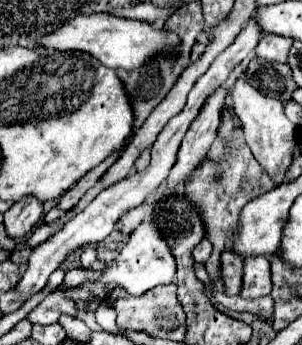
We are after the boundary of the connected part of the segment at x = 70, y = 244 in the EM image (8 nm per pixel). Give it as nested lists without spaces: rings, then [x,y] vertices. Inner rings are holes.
[[[251,16],[247,28],[237,36],[237,40],[235,40],[225,52],[221,52],[221,54],[213,60],[211,68],[195,82],[195,88],[189,92],[189,98],[187,98],[185,108],[165,124],[165,128],[161,130],[161,134],[157,136],[155,144],[153,144],[153,148],[151,148],[151,164],[149,164],[143,172],[135,172],[133,176],[127,176],[127,178],[123,178],[121,182],[105,188],[87,208],[83,208],[83,210],[81,210],[79,214],[75,214],[73,218],[69,218],[59,232],[55,232],[49,240],[41,242],[39,246],[33,248],[33,252],[31,252],[31,256],[29,256],[27,272],[23,274],[23,278],[19,280],[19,286],[17,286],[17,292],[19,292],[19,294],[31,296],[31,294],[43,290],[45,284],[47,284],[47,280],[49,280],[49,276],[51,276],[51,272],[57,270],[57,268],[61,266],[61,262],[63,262],[69,254],[73,254],[75,250],[79,250],[79,248],[85,246],[85,244],[99,244],[101,240],[105,240],[105,238],[113,232],[119,216],[121,216],[125,210],[139,206],[139,204],[147,198],[149,192],[153,192],[155,188],[159,188],[161,182],[167,180],[169,170],[173,168],[173,164],[175,164],[175,160],[177,160],[177,150],[179,150],[179,146],[181,146],[181,140],[183,140],[185,132],[189,130],[191,120],[195,120],[197,112],[201,110],[201,104],[205,102],[205,96],[209,96],[209,88],[213,88],[213,84],[225,84],[225,80],[227,80],[229,72],[235,68],[235,64],[239,64],[241,60],[245,60],[247,56],[251,56],[251,52],[255,50],[257,42],[259,42],[259,34],[261,34],[261,30],[257,28],[257,20],[255,20],[255,16]]]

